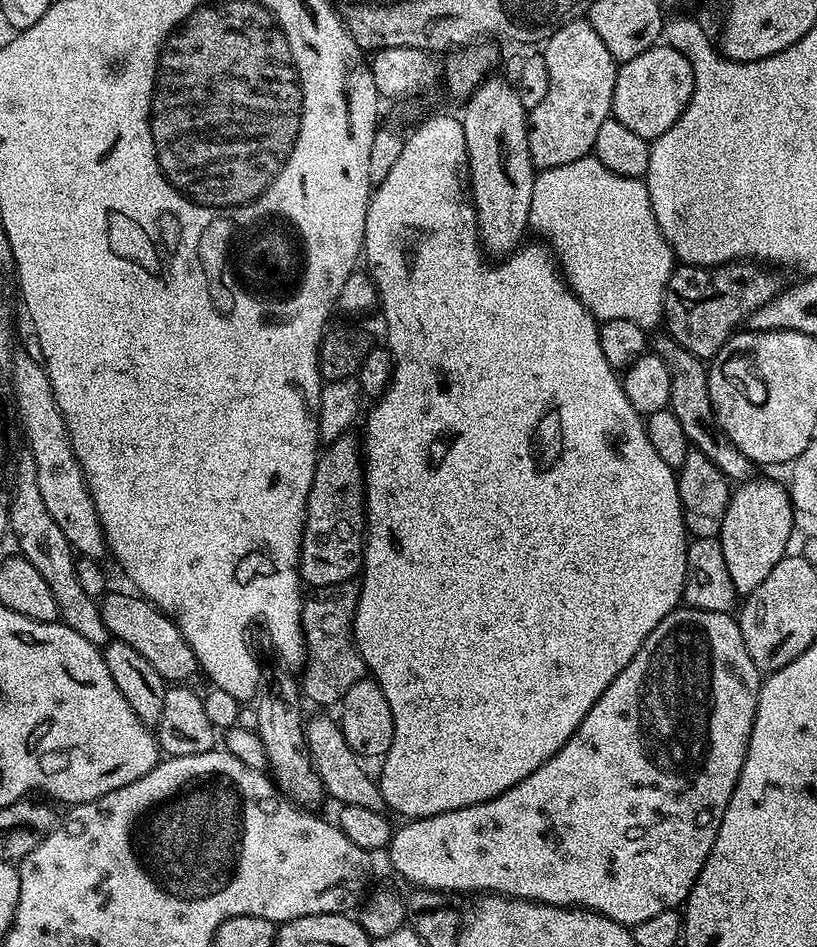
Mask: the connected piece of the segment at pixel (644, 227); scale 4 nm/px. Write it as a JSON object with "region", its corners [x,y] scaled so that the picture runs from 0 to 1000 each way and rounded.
{"region":[[[725,163],[707,167],[707,171],[693,171],[693,175],[657,181],[654,206],[649,209],[646,240],[652,246],[662,245],[667,249],[662,250],[676,263],[696,304],[731,339],[766,336],[789,348],[798,348],[803,341],[809,341],[813,312],[825,282],[825,271],[800,230],[788,190],[752,184],[752,180],[742,180],[742,175],[737,175],[737,171],[732,171]]]}

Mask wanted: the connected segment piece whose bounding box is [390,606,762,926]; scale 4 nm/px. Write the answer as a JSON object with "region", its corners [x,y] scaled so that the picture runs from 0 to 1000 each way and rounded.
{"region":[[[830,640],[788,675],[788,681],[776,691],[776,695],[747,720],[747,724],[727,741],[722,754],[712,758],[707,771],[672,800],[654,817],[639,822],[624,834],[610,838],[589,849],[569,853],[551,853],[524,860],[520,866],[504,866],[483,875],[480,880],[477,901],[480,917],[494,929],[509,933],[510,939],[525,942],[583,942],[581,944],[606,944],[624,946],[634,950],[656,950],[660,955],[677,955],[684,959],[717,959],[731,963],[752,974],[765,978],[777,978],[810,965],[810,961],[831,960],[842,949],[845,940],[864,914],[864,906],[874,893],[874,885],[881,875],[889,851],[901,833],[908,817],[911,801],[916,795],[916,785],[920,778],[920,768],[925,757],[925,747],[930,740],[933,711],[923,703],[918,691],[913,691],[913,678],[908,678],[905,658],[890,646],[865,646],[858,642]]]}

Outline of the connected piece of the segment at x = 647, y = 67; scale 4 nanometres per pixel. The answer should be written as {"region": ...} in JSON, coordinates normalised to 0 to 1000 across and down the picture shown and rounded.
{"region":[[[809,44],[802,51],[781,57],[781,61],[765,63],[755,71],[748,126],[761,129],[761,133],[770,134],[781,141],[781,146],[797,150],[830,129],[848,99],[846,65],[830,53]]]}

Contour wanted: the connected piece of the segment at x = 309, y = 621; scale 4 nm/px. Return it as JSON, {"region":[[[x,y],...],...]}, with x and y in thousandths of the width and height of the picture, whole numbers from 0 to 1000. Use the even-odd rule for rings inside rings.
{"region":[[[436,612],[384,621],[371,630],[370,665],[375,696],[370,702],[370,735],[373,740],[415,744],[424,729],[428,729],[433,720],[447,717],[446,696],[436,684],[436,673],[431,671],[439,630],[441,618]]]}

